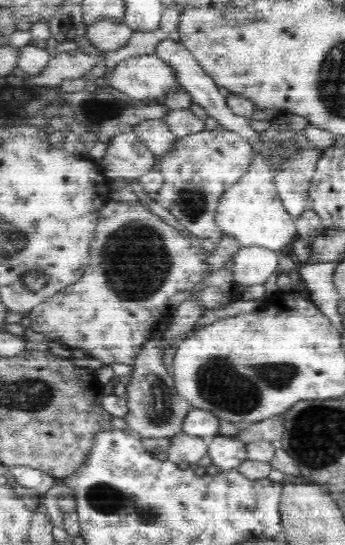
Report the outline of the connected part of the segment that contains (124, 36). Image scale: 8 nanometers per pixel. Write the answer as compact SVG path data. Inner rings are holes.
M103 18L87 25L85 36L96 48L106 52L122 48L132 33L133 30L126 23Z

